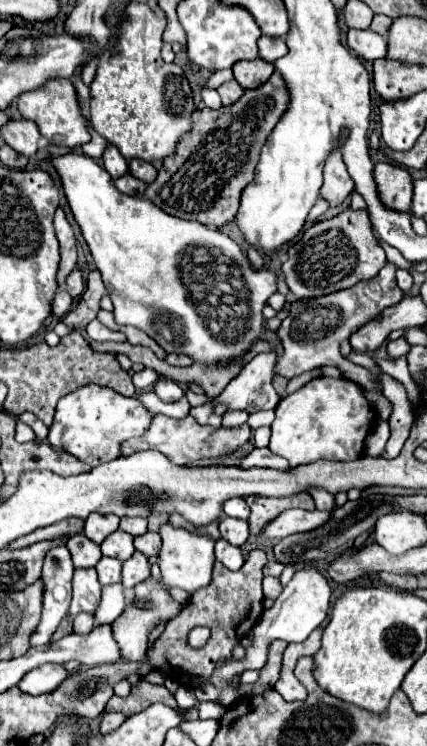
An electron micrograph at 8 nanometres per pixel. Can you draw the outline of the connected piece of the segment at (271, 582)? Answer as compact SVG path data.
M267 576L262 581L262 589L265 598L276 599L282 592L282 586L277 577Z

